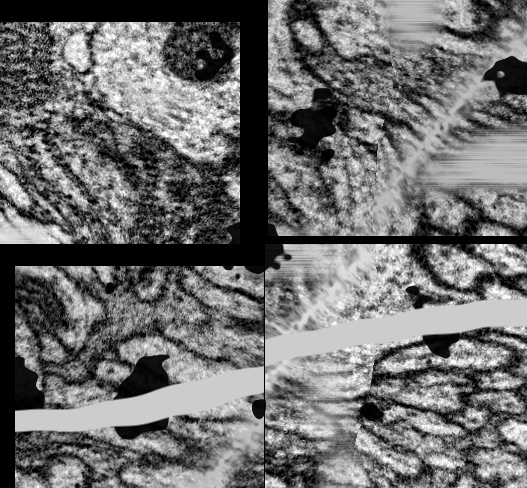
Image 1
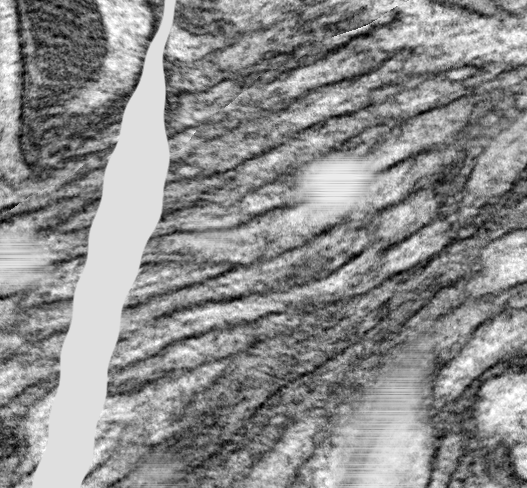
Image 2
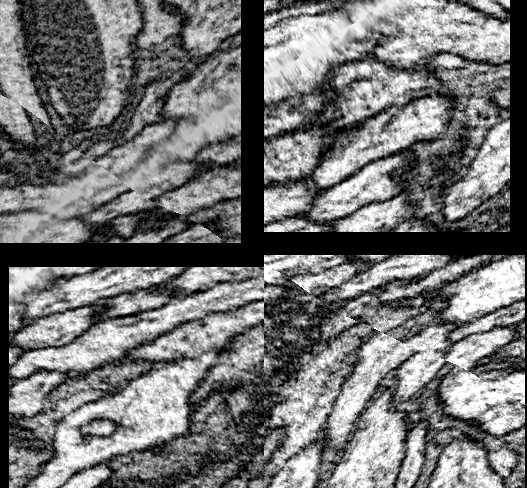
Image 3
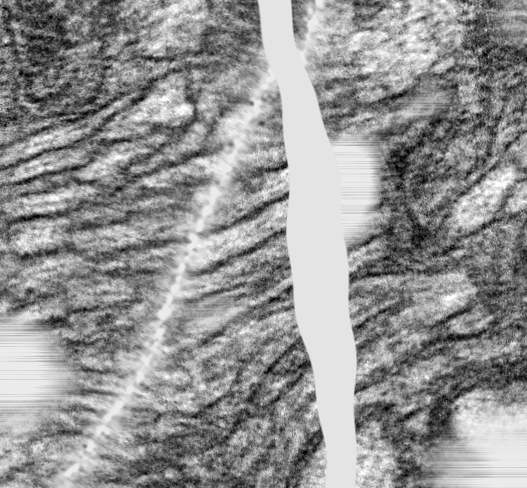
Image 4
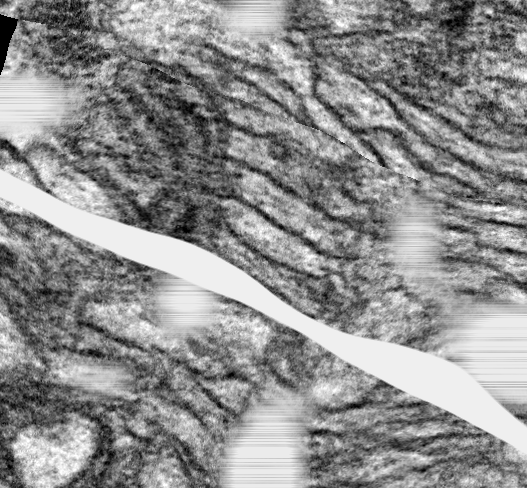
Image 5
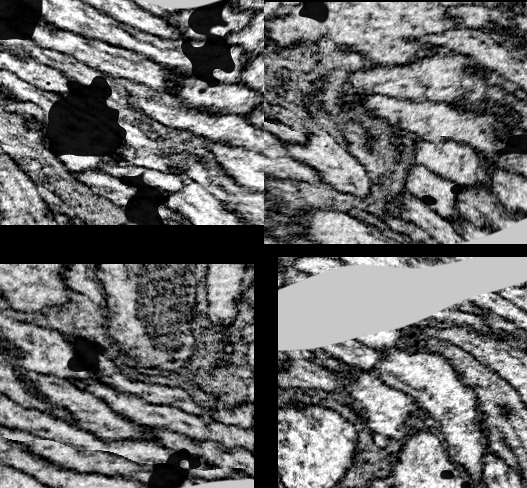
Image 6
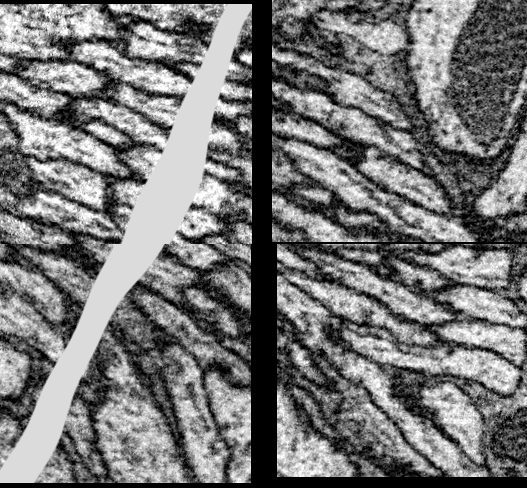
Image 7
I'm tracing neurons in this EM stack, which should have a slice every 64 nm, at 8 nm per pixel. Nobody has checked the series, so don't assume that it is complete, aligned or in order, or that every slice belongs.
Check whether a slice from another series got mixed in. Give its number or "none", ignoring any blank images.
none

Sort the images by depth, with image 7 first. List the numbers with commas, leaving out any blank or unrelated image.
7, 2, 3, 6, 4, 5, 1

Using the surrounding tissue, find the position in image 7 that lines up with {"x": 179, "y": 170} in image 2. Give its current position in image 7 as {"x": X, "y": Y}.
{"x": 387, "y": 163}

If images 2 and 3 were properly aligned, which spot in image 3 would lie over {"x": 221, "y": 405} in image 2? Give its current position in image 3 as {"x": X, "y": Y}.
{"x": 205, "y": 412}

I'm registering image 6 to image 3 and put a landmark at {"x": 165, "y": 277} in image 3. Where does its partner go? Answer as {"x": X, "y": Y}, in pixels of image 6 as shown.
{"x": 76, "y": 31}

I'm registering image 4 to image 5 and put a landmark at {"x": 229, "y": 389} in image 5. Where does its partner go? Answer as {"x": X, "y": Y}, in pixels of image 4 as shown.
{"x": 270, "y": 383}

